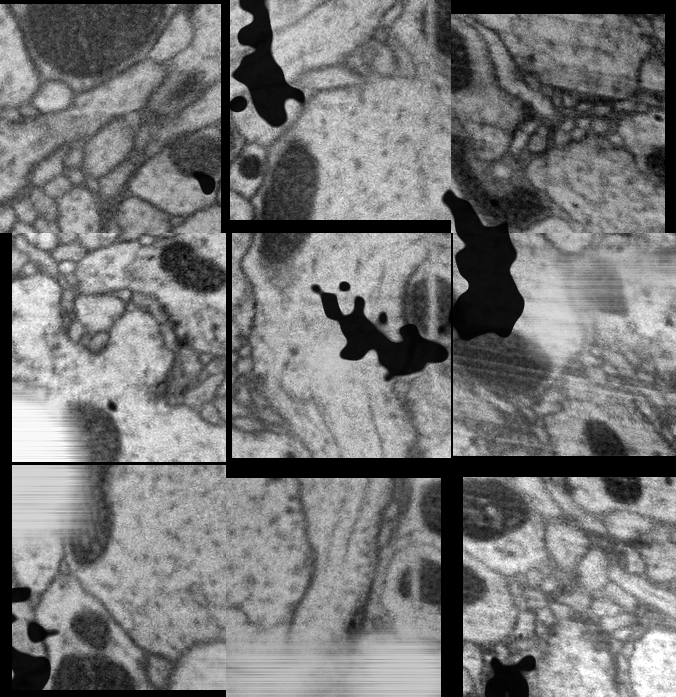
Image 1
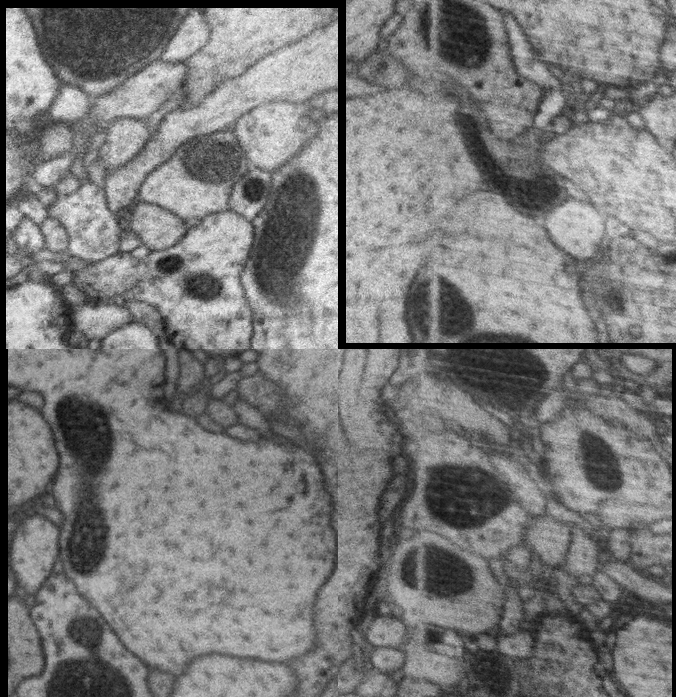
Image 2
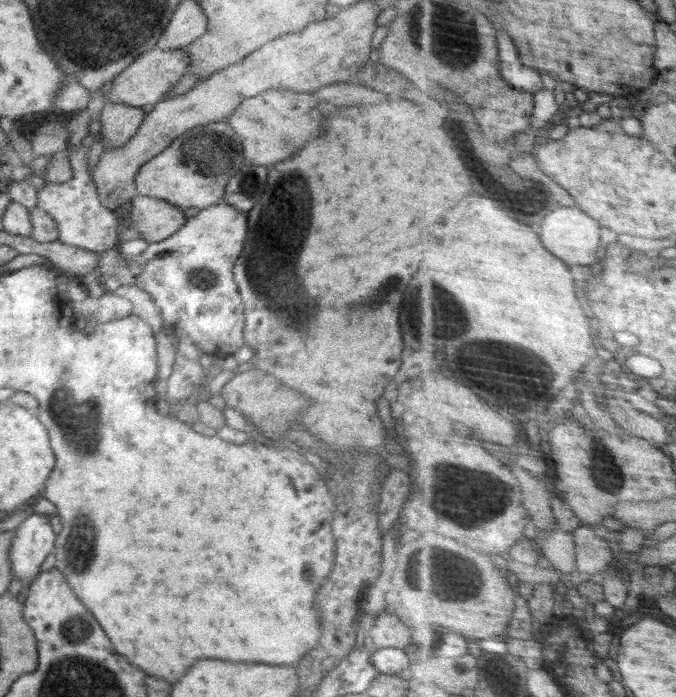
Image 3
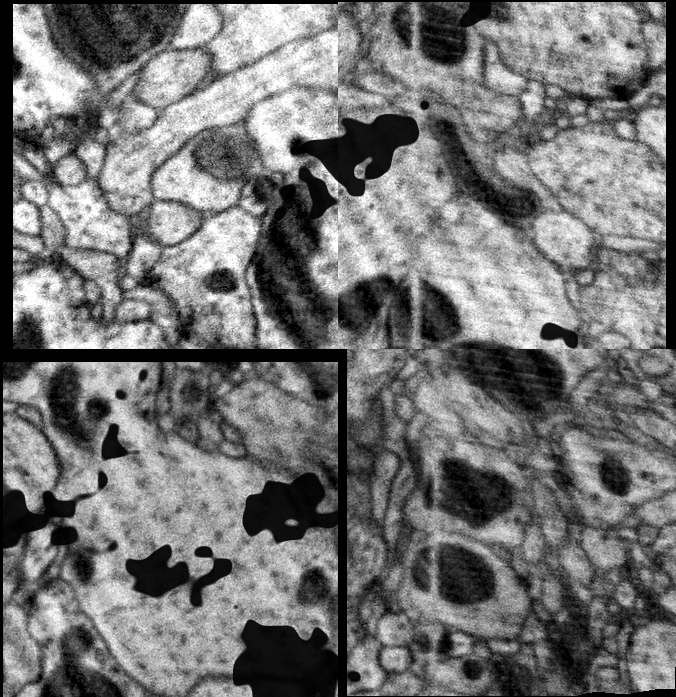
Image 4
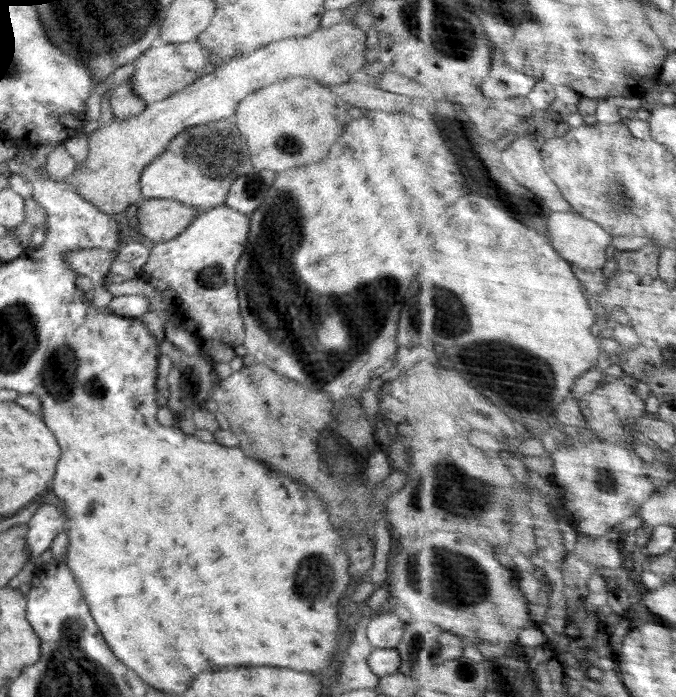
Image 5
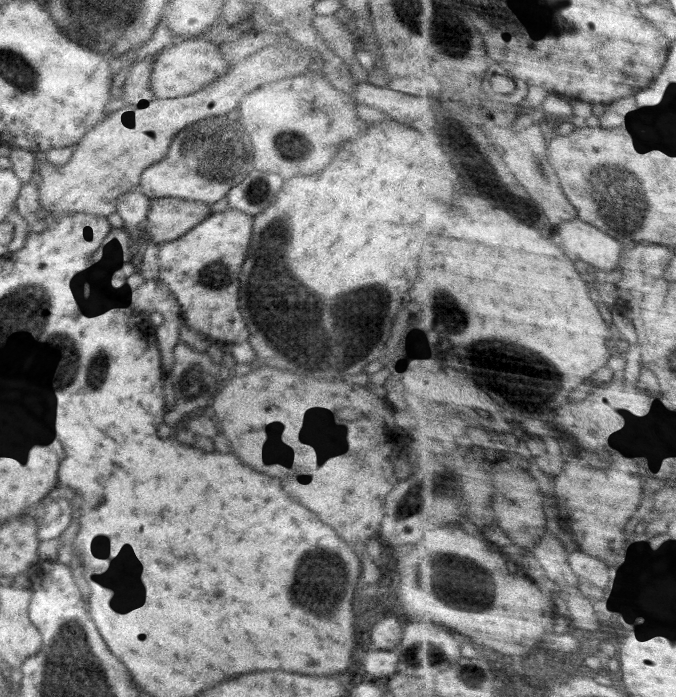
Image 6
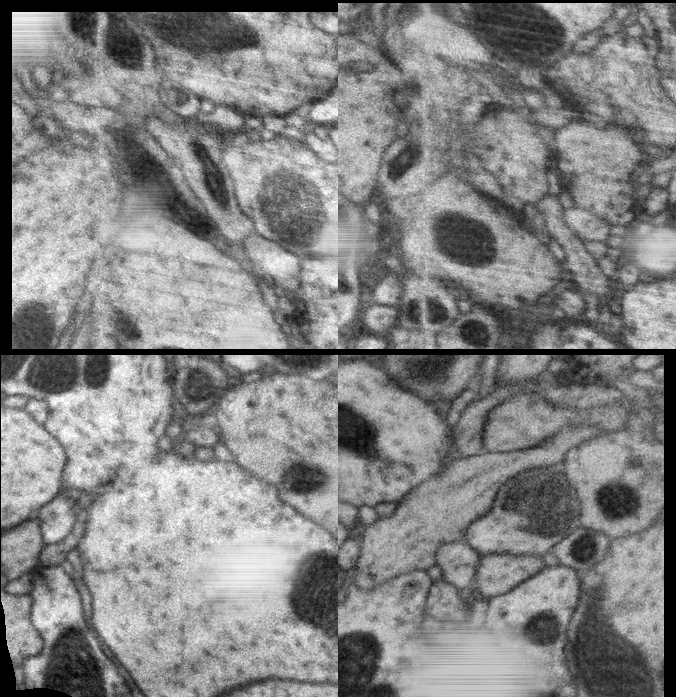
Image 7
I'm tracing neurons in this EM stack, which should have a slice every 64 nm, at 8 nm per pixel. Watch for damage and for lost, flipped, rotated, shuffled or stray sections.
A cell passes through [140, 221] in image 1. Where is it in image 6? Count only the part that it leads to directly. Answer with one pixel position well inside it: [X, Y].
[170, 218]

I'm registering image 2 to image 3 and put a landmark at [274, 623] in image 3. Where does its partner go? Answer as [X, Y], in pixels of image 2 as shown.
[281, 622]

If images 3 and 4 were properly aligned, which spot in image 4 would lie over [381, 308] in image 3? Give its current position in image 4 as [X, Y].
[370, 310]

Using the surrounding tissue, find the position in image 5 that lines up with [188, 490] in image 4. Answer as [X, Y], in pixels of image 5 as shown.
[185, 477]

